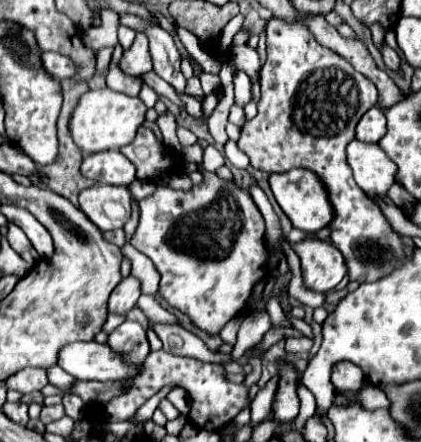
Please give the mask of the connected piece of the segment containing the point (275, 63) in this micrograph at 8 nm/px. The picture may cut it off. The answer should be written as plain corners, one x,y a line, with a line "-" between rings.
277,18
267,22
267,60
261,68
261,102
259,114
253,120
247,120
239,148
249,156
251,166
265,170
265,172
287,172
291,168
309,168
313,170
327,186
329,198
335,210
335,218
331,220
331,242
341,250
347,264
347,276
357,282
373,282
381,276
387,276
395,268
401,266
405,252
401,246
401,238
385,216
381,214
379,206
367,198
365,192
355,184
353,172
347,164
345,148
355,138
355,126
359,118
373,106
377,106
379,92
371,80
363,78
361,72
355,72
347,60
339,54
331,52
329,48
321,46
315,36
309,32
305,24
277,24

